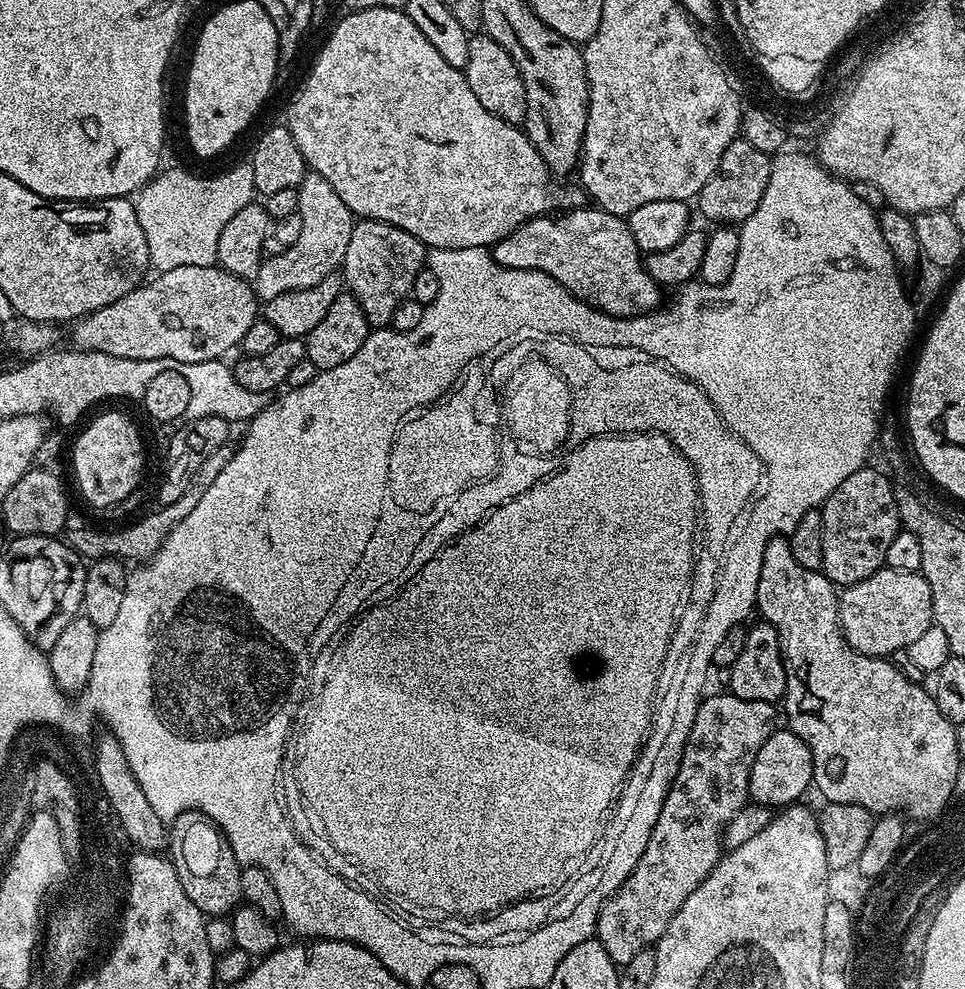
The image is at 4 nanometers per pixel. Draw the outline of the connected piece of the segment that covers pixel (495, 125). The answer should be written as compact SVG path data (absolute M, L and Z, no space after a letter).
M374 8L349 11L344 15L346 16L333 26L328 41L321 46L320 53L317 54L316 61L313 62L312 69L309 70L308 77L300 88L300 93L293 98L292 105L288 108L286 126L302 154L305 165L311 171L322 174L322 178L326 178L326 182L334 186L338 198L346 202L353 217L398 226L414 234L414 238L421 240L429 249L488 248L506 238L506 234L518 230L518 226L522 226L527 220L533 220L535 216L589 207L588 193L579 186L567 188L564 182L557 179L544 165L540 152L534 150L530 138L523 130L515 123L496 117L478 102L478 97L470 90L470 84L463 71L450 66L450 62L446 62L446 58L442 58L442 54L438 54L438 50L434 50L430 42L426 42L426 34L422 34L422 30L418 30L418 26L410 22L407 12L399 8Z

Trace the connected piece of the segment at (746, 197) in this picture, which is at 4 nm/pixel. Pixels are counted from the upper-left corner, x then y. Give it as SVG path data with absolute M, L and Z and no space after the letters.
M743 138L734 139L730 142L730 146L726 146L726 150L722 150L722 158L714 174L706 178L706 186L702 186L700 195L695 197L694 204L700 207L700 212L706 219L713 220L711 222L713 225L739 226L746 218L750 218L750 214L754 214L754 210L758 210L762 202L762 194L766 194L766 182L770 182L771 169L772 156L769 153L750 146L750 142L746 142Z

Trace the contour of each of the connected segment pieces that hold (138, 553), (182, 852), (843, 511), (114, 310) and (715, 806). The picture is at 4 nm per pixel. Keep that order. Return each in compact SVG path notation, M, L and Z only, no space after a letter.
M231 443L224 444L218 450L214 450L214 454L210 454L210 458L206 458L206 462L202 462L202 466L198 466L192 483L180 493L179 498L174 502L160 506L157 512L150 513L145 520L140 520L137 524L122 529L121 532L99 532L96 528L69 527L66 532L66 543L88 562L100 560L104 556L114 556L125 562L151 560L152 555L163 546L164 539L174 530L174 526L178 526L178 522L185 520L187 515L194 511L194 506L198 506L202 494L206 494L206 490L210 490L214 478L218 478L218 474L222 474L223 468L226 467L226 462L232 460L233 451Z
M184 812L176 817L170 824L170 835L166 841L167 847L172 847L170 851L170 859L172 865L176 867L176 877L178 882L182 882L182 890L186 890L186 895L190 898L190 902L194 902L194 906L198 906L198 910L203 912L205 917L228 916L236 911L241 903L240 894L240 871L242 865L236 859L234 850L230 846L230 842L224 836L224 832L218 825L212 821L210 816L201 812Z
M865 466L854 470L834 494L830 494L819 509L822 518L822 571L833 585L847 586L862 582L862 578L870 578L870 574L884 567L886 549L890 542L902 530L898 506L896 505L896 488L878 469Z
M174 266L174 270L166 270L153 277L152 281L149 279L130 294L118 298L118 302L110 302L110 306L102 306L97 312L91 312L89 316L75 321L71 325L71 347L82 352L114 354L118 358L170 358L177 365L206 362L221 359L225 355L223 352L235 349L242 334L246 334L250 322L258 318L255 287L222 267Z
M708 694L701 699L698 714L694 714L694 726L690 726L690 738L686 738L684 743L678 774L666 794L666 802L662 802L662 814L658 814L658 822L654 822L650 842L646 842L646 850L642 850L642 858L638 858L638 866L634 866L630 878L622 882L622 886L604 903L598 914L595 939L600 941L616 965L623 966L634 958L634 954L644 948L652 948L662 938L666 926L670 926L670 918L678 914L682 902L686 902L686 898L698 890L710 870L714 870L720 861L726 826L730 818L734 818L750 800L748 783L754 758L758 750L762 750L762 742L777 731L776 712L778 716L776 704L750 702L731 694Z

